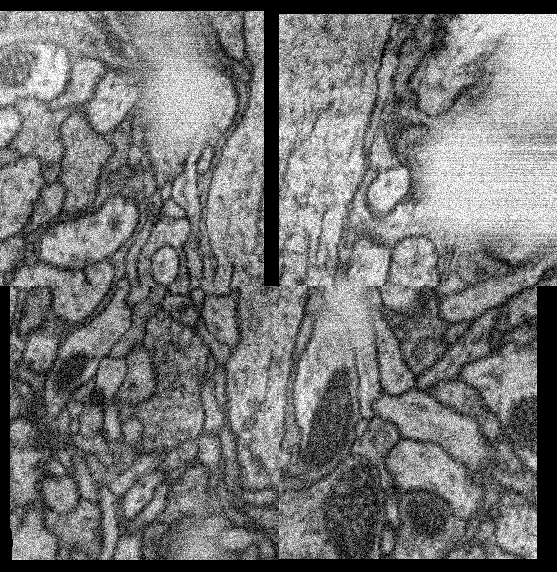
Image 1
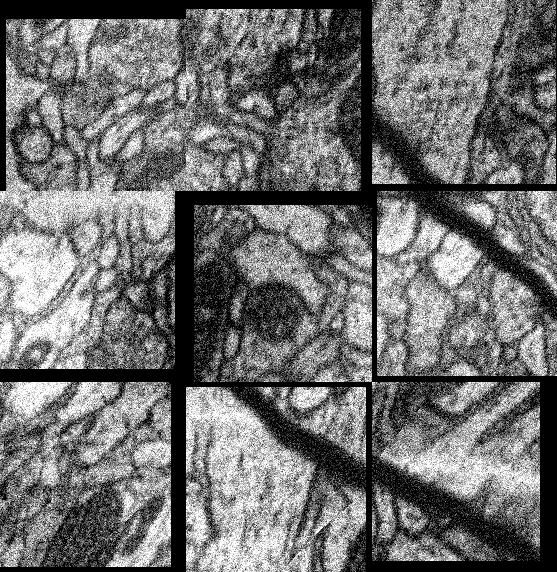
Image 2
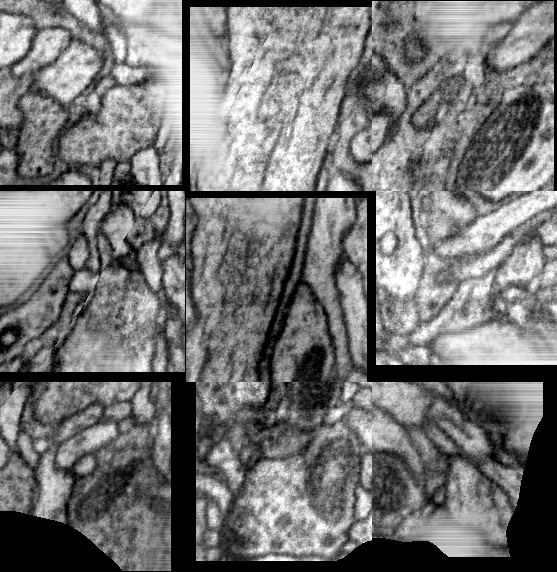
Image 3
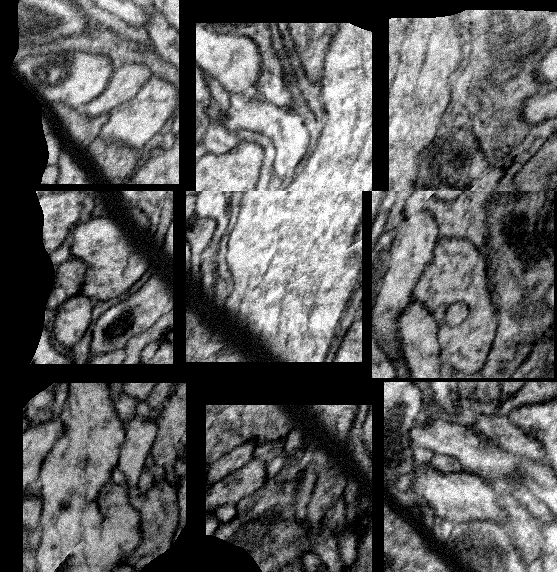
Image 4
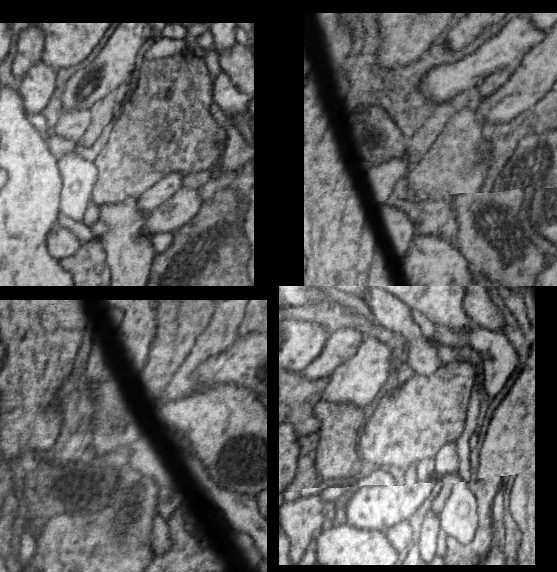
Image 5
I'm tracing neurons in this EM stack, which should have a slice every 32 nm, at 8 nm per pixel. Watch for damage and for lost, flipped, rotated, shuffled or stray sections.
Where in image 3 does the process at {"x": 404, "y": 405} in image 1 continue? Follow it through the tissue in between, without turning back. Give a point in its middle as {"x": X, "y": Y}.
{"x": 408, "y": 403}

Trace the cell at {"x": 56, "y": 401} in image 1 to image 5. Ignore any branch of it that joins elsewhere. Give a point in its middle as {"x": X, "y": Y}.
{"x": 105, "y": 74}

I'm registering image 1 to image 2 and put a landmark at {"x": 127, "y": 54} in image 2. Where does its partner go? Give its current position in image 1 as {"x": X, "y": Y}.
{"x": 154, "y": 409}

